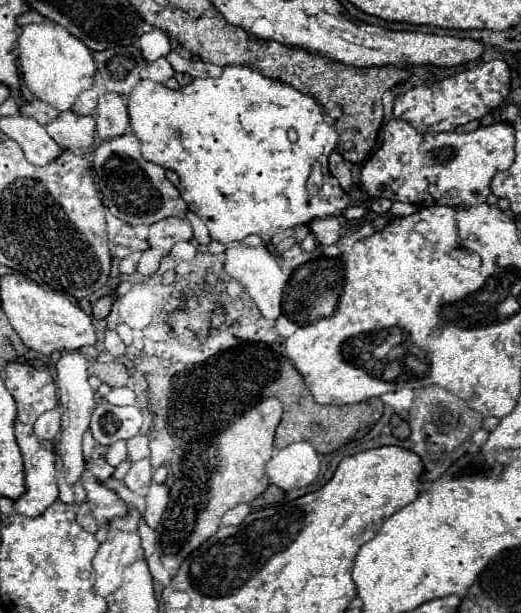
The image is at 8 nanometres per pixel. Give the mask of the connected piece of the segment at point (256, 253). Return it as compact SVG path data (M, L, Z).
M244 243L228 245L224 251L224 271L228 277L240 281L248 289L250 297L260 307L264 317L276 319L280 315L280 299L286 285L286 275L280 271L276 257L272 257L264 245L256 245L256 247L250 247Z

